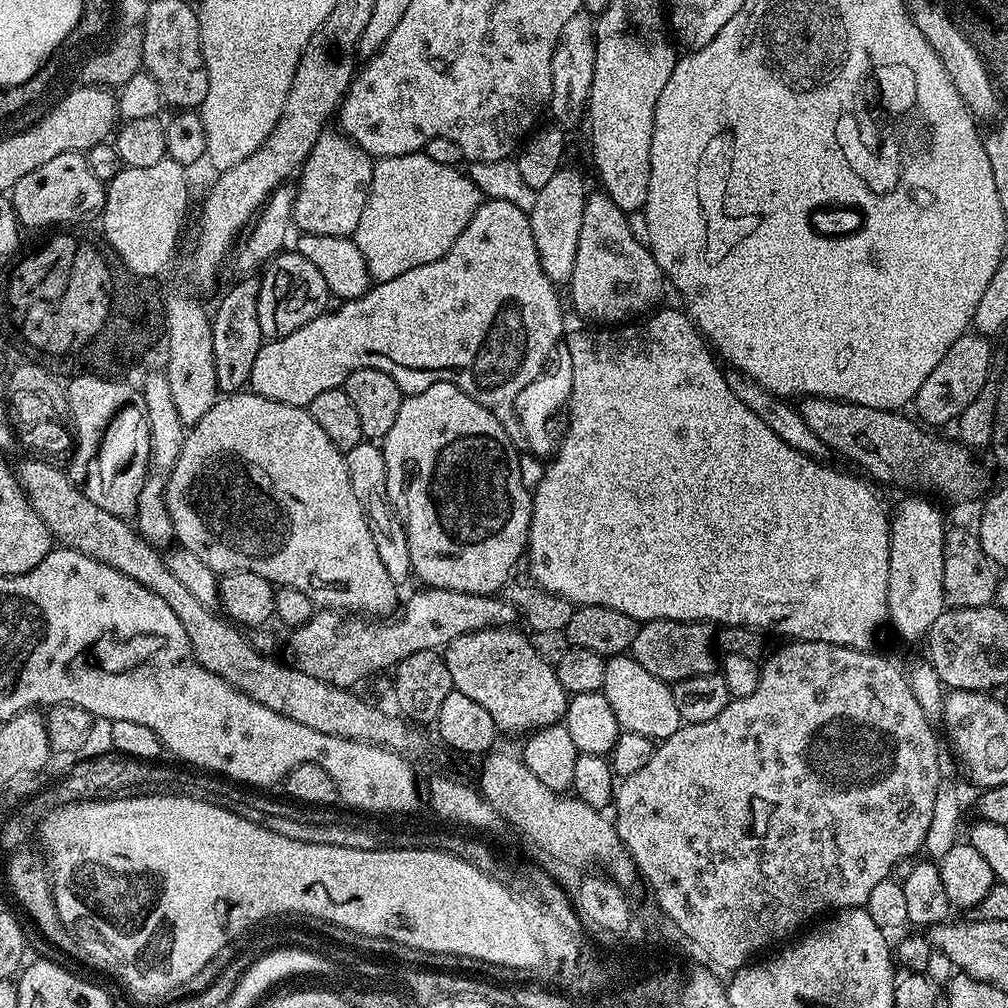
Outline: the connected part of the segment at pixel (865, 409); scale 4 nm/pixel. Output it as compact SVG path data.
M825 396L803 397L798 411L802 422L826 442L829 453L836 455L837 452L853 460L861 468L861 473L869 472L864 474L873 481L881 480L896 488L921 488L924 494L937 492L948 500L968 500L984 488L984 472L976 465L972 457L975 455L955 439L935 436L932 433L935 431L921 426L911 415L904 416L908 414L896 410L878 410L874 406L858 406Z

